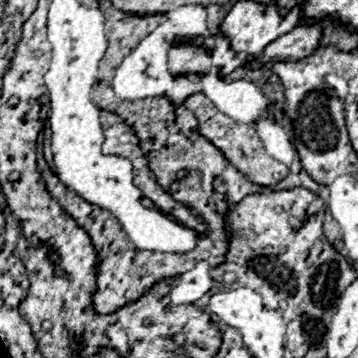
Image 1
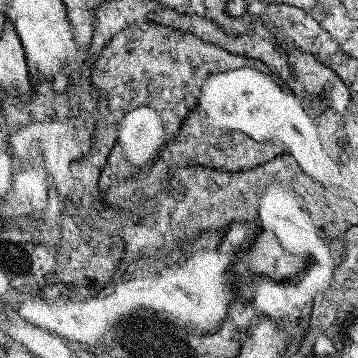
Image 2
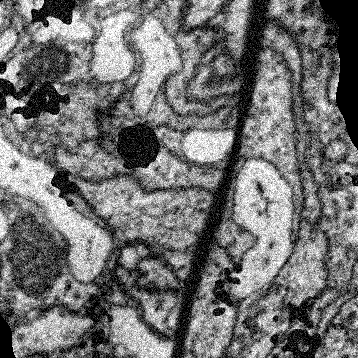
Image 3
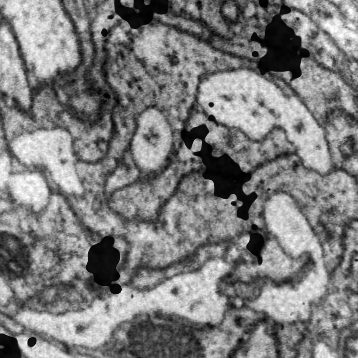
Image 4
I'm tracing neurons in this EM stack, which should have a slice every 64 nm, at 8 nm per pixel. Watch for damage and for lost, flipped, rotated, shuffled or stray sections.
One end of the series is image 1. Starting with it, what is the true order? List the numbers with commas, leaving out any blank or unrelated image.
1, 2, 4, 3

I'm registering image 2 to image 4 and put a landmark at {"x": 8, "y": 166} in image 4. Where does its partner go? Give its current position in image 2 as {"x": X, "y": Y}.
{"x": 6, "y": 166}

